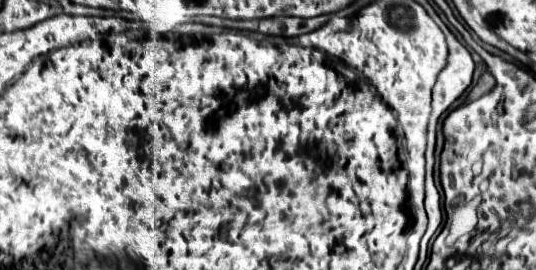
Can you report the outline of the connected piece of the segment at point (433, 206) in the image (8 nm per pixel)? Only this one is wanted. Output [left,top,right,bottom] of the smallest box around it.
[425,190,441,234]

